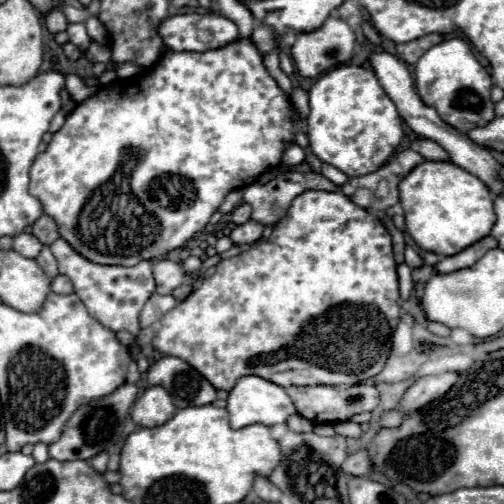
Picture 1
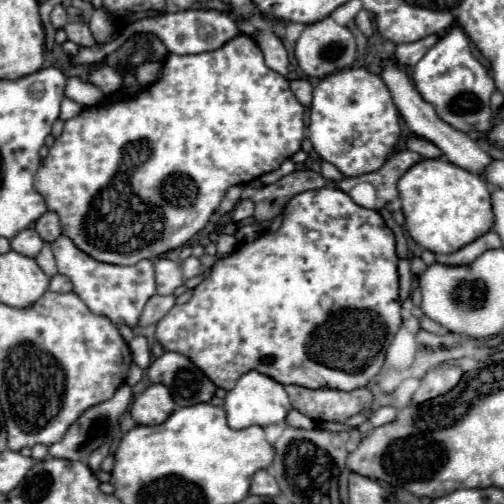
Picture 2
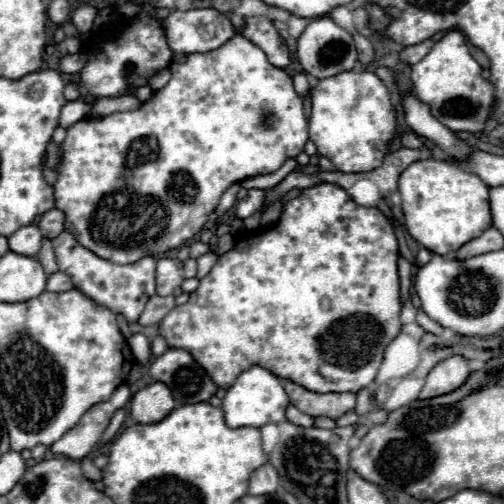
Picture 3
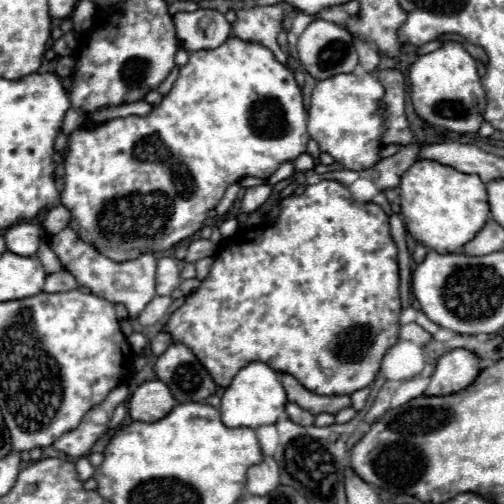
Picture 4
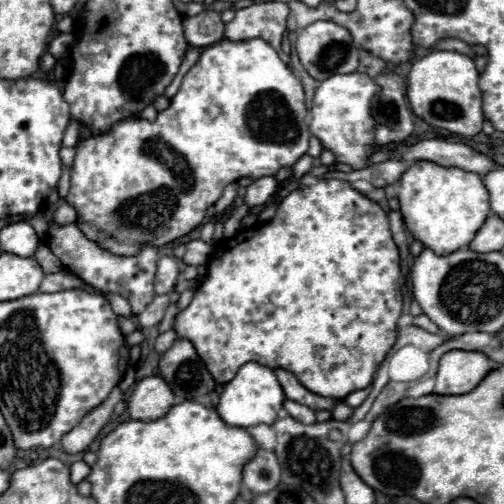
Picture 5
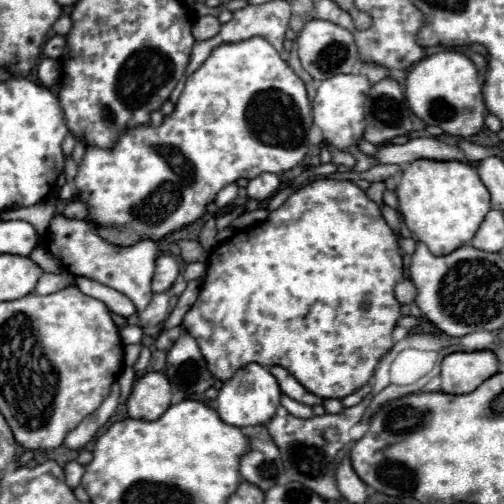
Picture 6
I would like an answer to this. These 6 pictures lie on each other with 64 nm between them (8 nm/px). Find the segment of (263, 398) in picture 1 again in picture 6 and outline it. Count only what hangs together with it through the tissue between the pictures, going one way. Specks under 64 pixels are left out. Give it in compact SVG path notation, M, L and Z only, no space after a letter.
M246 364L228 382L222 384L220 394L216 398L216 412L226 424L232 424L238 428L266 424L274 416L280 404L280 396L282 392L278 388L278 382L268 368L260 364Z

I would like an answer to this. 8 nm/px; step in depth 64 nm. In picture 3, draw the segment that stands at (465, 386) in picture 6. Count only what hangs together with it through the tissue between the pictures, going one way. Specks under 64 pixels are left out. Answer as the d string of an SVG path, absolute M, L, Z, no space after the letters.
M454 354L432 368L432 372L426 376L426 384L420 392L420 398L434 398L454 392L468 380L470 374L472 370L468 366L468 360L460 354Z

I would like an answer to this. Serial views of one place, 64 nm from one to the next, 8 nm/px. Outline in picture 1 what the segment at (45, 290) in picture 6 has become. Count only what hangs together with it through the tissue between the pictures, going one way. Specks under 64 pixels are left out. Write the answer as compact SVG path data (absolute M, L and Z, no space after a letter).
M56 276L52 280L52 292L56 294L72 294L72 282L66 278L66 276Z

